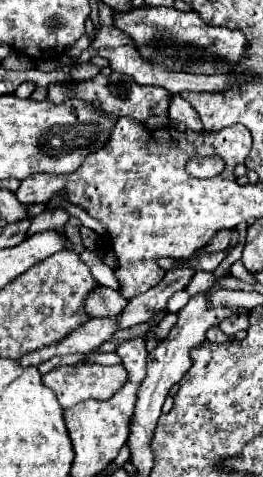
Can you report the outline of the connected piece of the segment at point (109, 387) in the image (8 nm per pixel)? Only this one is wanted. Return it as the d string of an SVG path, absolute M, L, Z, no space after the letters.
M77 364L61 366L43 374L43 384L49 386L63 408L71 408L81 400L107 400L127 380L127 372L121 364Z

